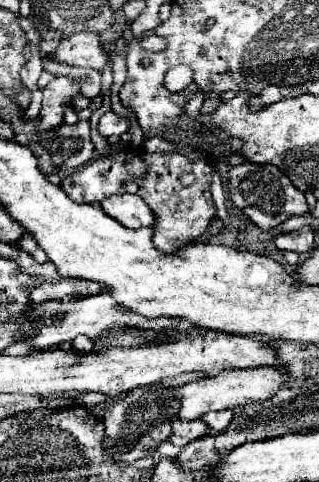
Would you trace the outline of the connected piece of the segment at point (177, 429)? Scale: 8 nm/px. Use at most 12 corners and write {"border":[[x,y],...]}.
{"border":[[200,419],[172,423],[170,443],[184,447],[210,429]]}

